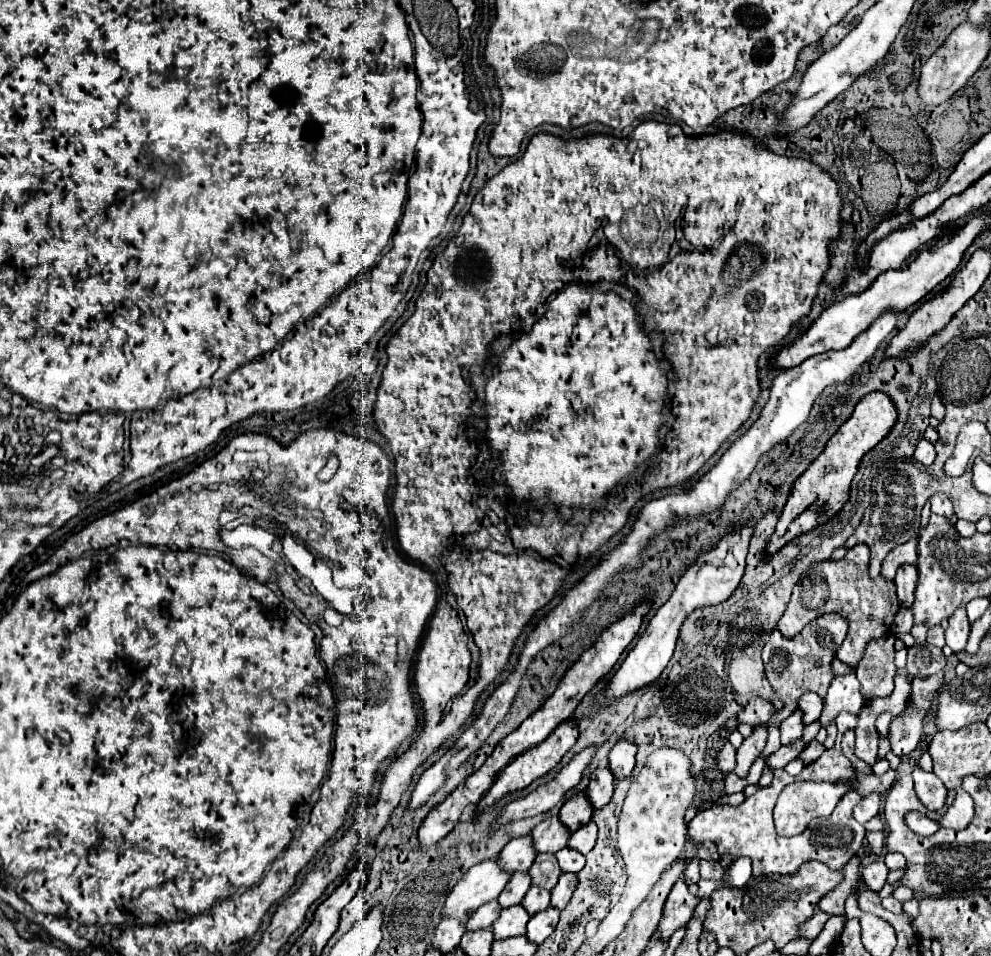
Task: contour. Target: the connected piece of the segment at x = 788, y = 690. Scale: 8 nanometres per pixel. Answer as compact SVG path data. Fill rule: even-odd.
M824 614L792 638L782 636L776 628L770 632L770 638L762 650L762 660L766 668L766 678L784 702L784 710L788 710L788 714L796 710L796 704L804 692L816 692L824 702L828 686L834 678L832 660L836 658L836 648L844 642L846 634L848 620L840 614Z

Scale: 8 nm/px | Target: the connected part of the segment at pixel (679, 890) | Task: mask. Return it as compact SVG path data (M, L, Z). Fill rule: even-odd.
M678 880L668 894L668 900L664 904L664 918L660 920L660 938L668 940L678 928L684 928L690 918L694 916L694 908L698 906L700 898L692 896L688 892L688 886L684 880Z

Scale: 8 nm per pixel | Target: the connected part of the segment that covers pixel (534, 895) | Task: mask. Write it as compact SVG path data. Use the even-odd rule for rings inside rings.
M532 886L532 888L526 892L526 896L524 896L524 900L522 900L522 906L526 906L530 914L544 910L546 906L550 906L550 890Z

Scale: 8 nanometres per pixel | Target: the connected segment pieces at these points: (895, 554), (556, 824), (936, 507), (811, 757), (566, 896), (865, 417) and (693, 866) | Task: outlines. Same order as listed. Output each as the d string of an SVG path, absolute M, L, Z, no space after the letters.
M916 538L910 540L908 544L902 544L902 546L896 546L888 558L882 562L882 578L884 580L894 580L896 576L896 570L900 566L906 566L906 564L914 564L918 560L918 552L916 552Z
M550 816L548 820L540 822L534 830L534 846L538 852L558 852L562 848L568 846L570 840L570 830L566 830L566 826L562 826L558 816Z
M934 494L934 498L930 498L930 504L932 504L932 512L934 514L940 514L940 516L952 516L952 502L950 498L946 498L946 494Z
M812 740L804 750L802 750L802 754L800 754L800 760L804 762L804 766L808 766L810 762L814 762L822 752L824 752L826 748L824 748L824 744L820 744L820 742L816 742L816 740Z
M562 872L558 884L552 888L552 904L554 904L556 908L564 910L566 904L568 904L568 900L572 898L572 894L574 894L574 890L576 890L576 884L578 884L578 874Z
M872 392L856 404L856 410L850 416L850 420L842 424L842 428L828 440L824 452L794 482L794 488L782 508L782 516L774 528L774 534L766 542L766 552L764 552L766 558L776 554L784 544L794 540L796 536L810 532L818 524L824 524L828 518L838 514L838 510L848 500L850 482L858 470L860 458L890 432L894 422L896 422L894 404L882 392Z
M696 855L690 860L688 868L684 870L684 880L686 880L688 884L696 884L700 880L699 862L700 858L698 858L698 856Z

